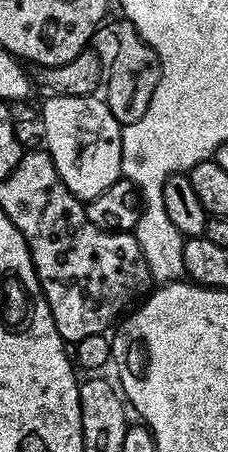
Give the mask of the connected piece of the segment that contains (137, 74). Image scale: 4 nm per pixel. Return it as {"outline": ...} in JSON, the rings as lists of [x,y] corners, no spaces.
{"outline":[[[123,19],[111,22],[106,22],[95,31],[91,48],[73,61],[59,67],[26,62],[24,67],[32,86],[47,89],[45,91],[56,95],[93,96],[106,103],[117,120],[126,125],[139,120],[148,108],[159,80],[160,65],[155,51],[144,42],[131,23]]]}

